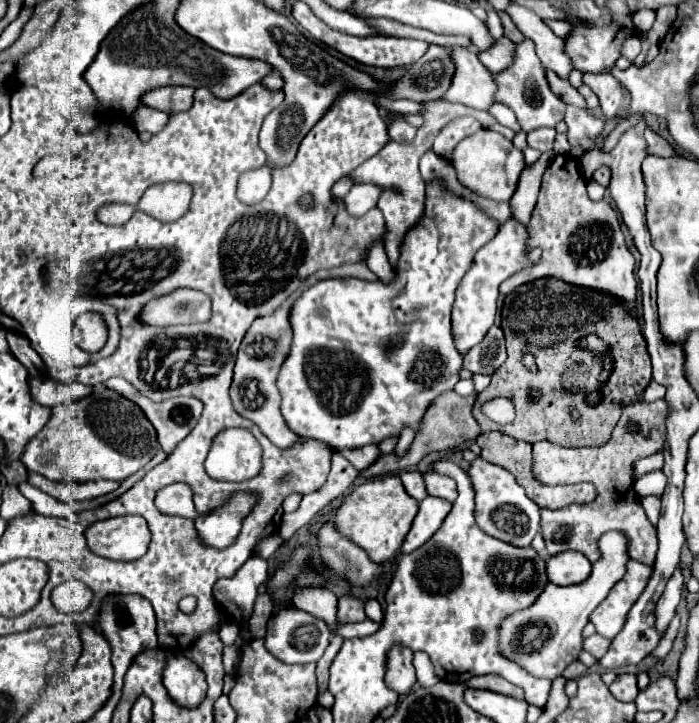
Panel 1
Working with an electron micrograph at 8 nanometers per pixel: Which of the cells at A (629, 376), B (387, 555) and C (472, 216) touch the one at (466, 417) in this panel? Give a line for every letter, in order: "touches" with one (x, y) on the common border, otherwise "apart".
A: touches (473, 414)
B: touches (383, 475)
C: touches (428, 408)

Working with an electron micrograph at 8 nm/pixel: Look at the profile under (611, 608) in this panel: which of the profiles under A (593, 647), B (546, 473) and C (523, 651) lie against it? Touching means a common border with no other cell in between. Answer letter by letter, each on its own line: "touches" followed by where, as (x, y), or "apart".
A: touches (604, 636)
B: touches (641, 561)
C: touches (610, 590)

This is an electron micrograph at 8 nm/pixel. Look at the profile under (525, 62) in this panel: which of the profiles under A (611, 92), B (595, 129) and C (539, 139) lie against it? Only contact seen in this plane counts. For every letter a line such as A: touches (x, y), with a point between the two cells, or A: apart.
A: apart
B: touches (564, 112)
C: touches (541, 127)

